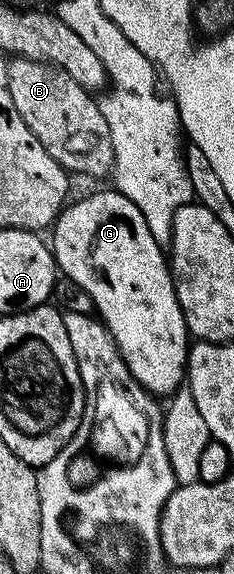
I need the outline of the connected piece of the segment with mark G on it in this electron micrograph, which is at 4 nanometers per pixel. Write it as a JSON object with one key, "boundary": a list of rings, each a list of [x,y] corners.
{"boundary":[[[116,189],[101,190],[98,194],[89,194],[86,198],[79,199],[78,202],[72,202],[70,201],[62,209],[61,213],[57,216],[56,222],[51,227],[51,233],[53,233],[51,249],[53,251],[53,261],[56,262],[58,271],[64,277],[74,281],[75,284],[79,284],[80,288],[83,288],[83,291],[91,296],[96,317],[104,322],[106,330],[113,337],[113,343],[117,345],[117,351],[121,354],[121,358],[125,362],[130,376],[141,385],[142,391],[149,393],[150,390],[153,394],[165,394],[164,396],[176,394],[178,390],[182,389],[183,383],[187,378],[191,335],[187,324],[183,320],[183,308],[179,308],[179,300],[175,296],[173,275],[169,269],[166,251],[155,240],[155,236],[151,236],[151,228],[147,228],[147,220],[143,220],[143,212],[139,212],[139,208],[135,208],[135,204],[131,204],[131,200],[127,200],[127,196],[118,194]]]}

